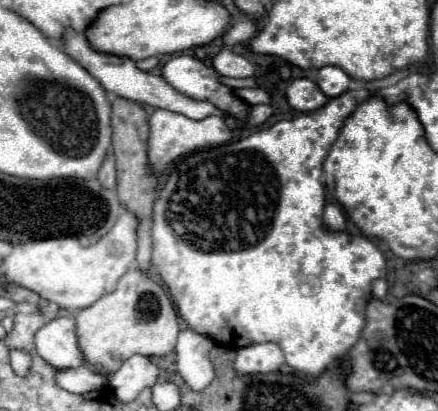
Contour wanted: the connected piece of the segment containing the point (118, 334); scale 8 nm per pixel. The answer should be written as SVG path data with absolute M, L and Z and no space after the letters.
M132 269L118 281L116 291L98 299L92 307L76 313L76 333L86 365L102 375L112 375L114 361L124 361L132 355L162 357L172 353L180 327L178 315L164 287L154 283L144 271Z

